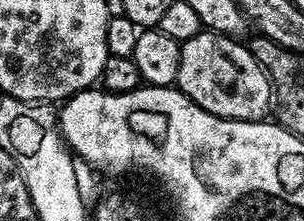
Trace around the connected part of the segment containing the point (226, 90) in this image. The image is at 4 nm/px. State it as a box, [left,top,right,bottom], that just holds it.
[175,31,271,121]

